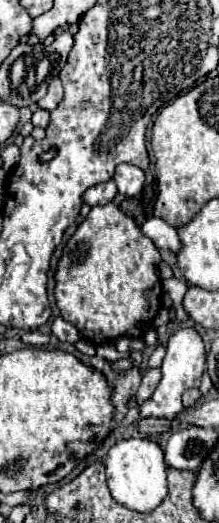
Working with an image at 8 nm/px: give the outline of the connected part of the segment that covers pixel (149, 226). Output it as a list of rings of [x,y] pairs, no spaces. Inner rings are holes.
[[[147,218],[147,222],[141,226],[143,234],[147,238],[153,240],[153,244],[161,250],[161,248],[167,248],[171,252],[177,252],[179,250],[179,236],[177,236],[177,230],[173,226],[169,226],[165,220],[161,218]]]

